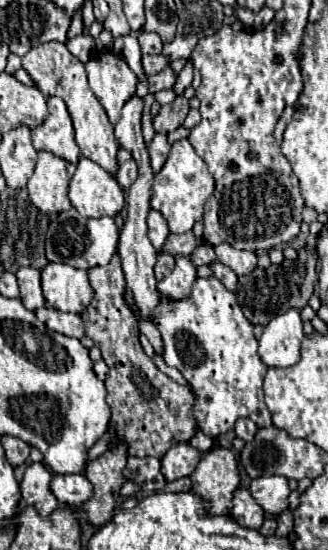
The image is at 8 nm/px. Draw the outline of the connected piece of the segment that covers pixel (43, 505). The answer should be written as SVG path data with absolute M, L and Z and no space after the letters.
M30 463L20 483L22 499L28 505L36 507L42 517L50 515L58 507L58 499L50 491L52 479L54 479L54 473L44 463Z

